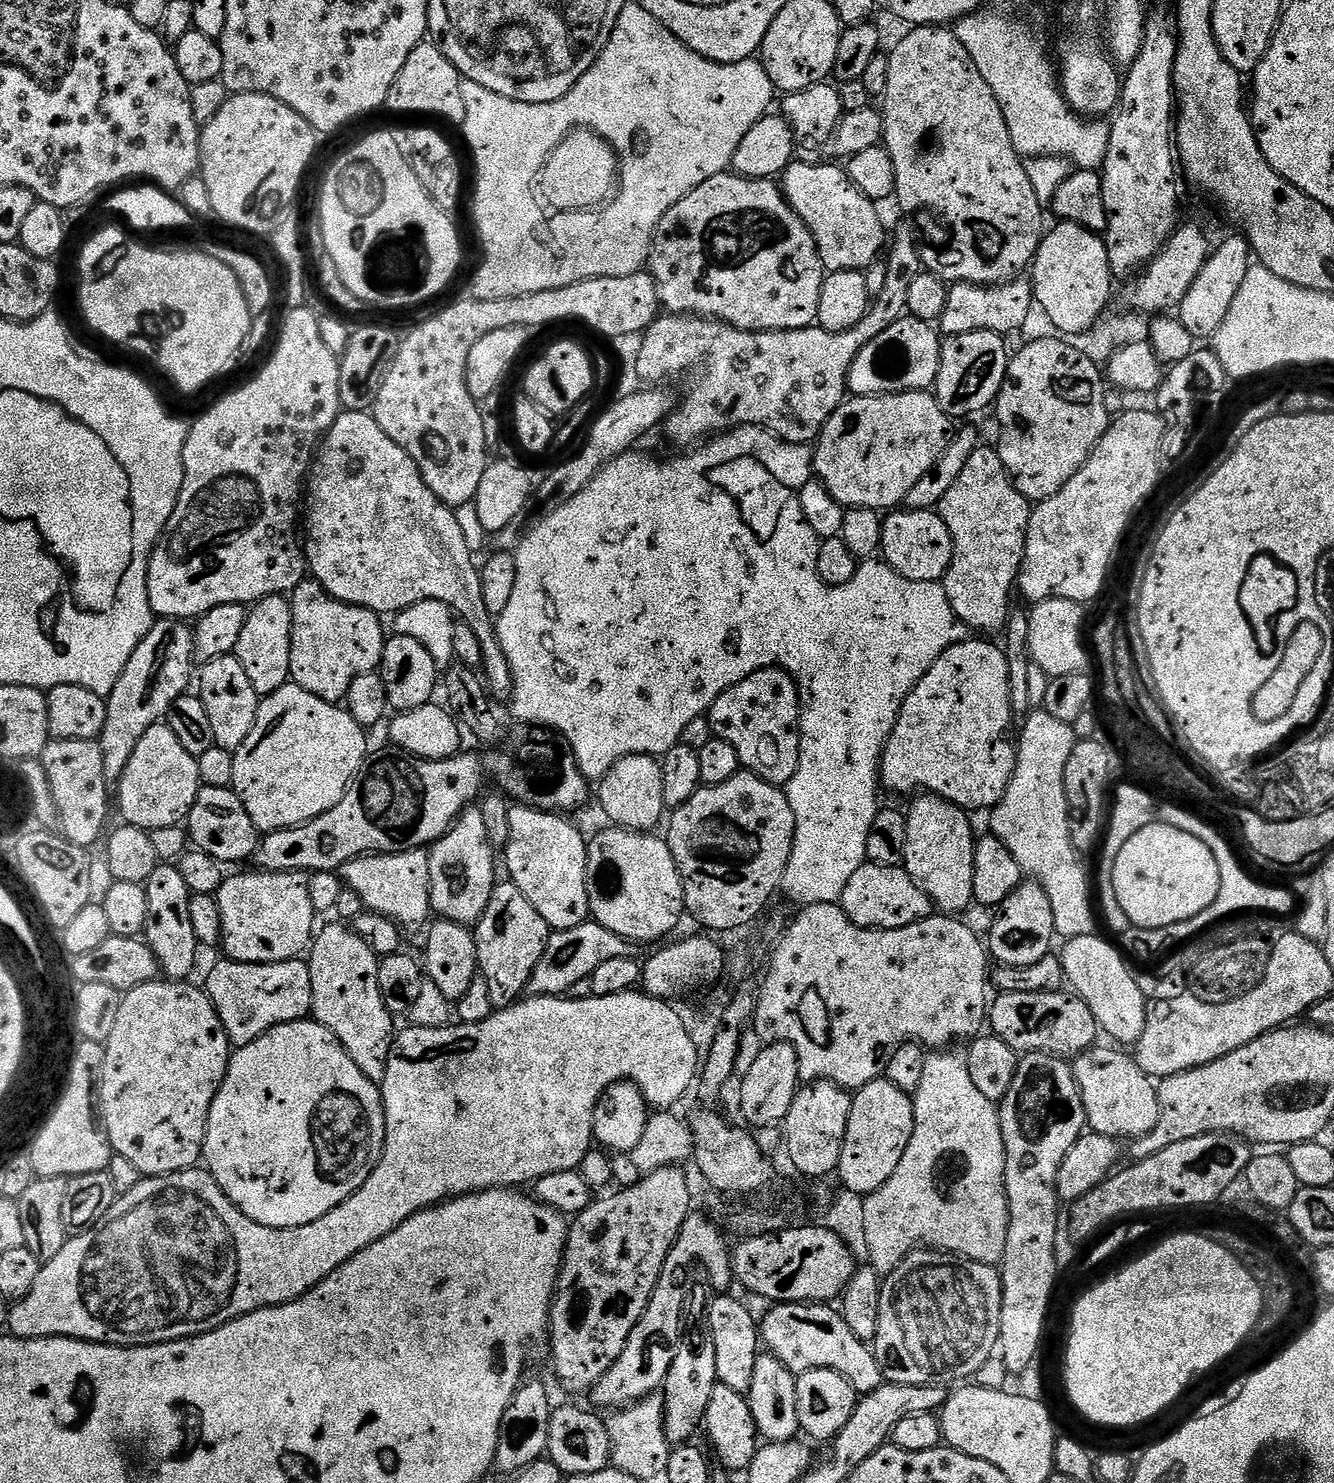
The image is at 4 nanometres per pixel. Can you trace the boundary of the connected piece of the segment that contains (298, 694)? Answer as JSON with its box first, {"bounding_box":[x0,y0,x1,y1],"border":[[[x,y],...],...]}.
{"bounding_box":[232,682,369,834],"border":[[[291,682],[283,684],[274,694],[263,697],[258,706],[254,730],[246,737],[246,742],[238,746],[234,754],[234,778],[232,791],[246,806],[246,814],[254,822],[257,833],[267,834],[283,828],[297,828],[300,824],[310,822],[326,814],[346,794],[352,785],[364,757],[369,755],[368,740],[365,729],[340,704],[331,704],[310,690]]]}

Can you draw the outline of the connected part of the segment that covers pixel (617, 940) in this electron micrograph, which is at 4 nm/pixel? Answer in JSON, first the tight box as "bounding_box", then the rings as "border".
{"bounding_box":[528,922,629,997],"border":[[[585,922],[561,932],[553,931],[548,937],[542,962],[538,962],[530,978],[528,992],[538,996],[563,997],[570,990],[570,986],[574,986],[574,982],[582,982],[592,977],[594,970],[598,970],[602,962],[610,962],[610,958],[622,958],[629,955],[629,952],[629,941],[595,922]]]}

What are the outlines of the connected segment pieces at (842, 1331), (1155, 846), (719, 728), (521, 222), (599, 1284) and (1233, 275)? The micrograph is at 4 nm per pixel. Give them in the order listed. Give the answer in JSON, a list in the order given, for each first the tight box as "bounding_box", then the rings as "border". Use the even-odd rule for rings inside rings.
[{"bounding_box":[760,1302,884,1396],"border":[[[818,1302],[776,1304],[771,1308],[760,1324],[761,1339],[769,1353],[796,1375],[812,1369],[832,1369],[842,1374],[860,1396],[872,1393],[884,1382],[875,1351],[854,1334],[839,1309]]]},{"bounding_box":[1114,822,1216,926],"border":[[[1157,822],[1138,830],[1138,834],[1134,834],[1134,838],[1130,838],[1126,846],[1122,846],[1122,851],[1118,853],[1118,862],[1114,862],[1114,894],[1118,894],[1118,906],[1128,908],[1128,916],[1132,916],[1132,920],[1140,920],[1140,924],[1170,924],[1172,926],[1172,920],[1184,920],[1184,916],[1194,916],[1194,913],[1200,912],[1200,908],[1204,908],[1204,904],[1208,904],[1208,900],[1212,900],[1212,896],[1216,896],[1216,864],[1212,864],[1212,856],[1208,856],[1208,851],[1212,848],[1213,845],[1200,842],[1199,838],[1190,834],[1184,826],[1175,828],[1169,824]]]},{"bounding_box":[706,668,800,786],"border":[[[763,668],[730,686],[706,713],[715,739],[730,742],[747,771],[766,782],[787,786],[800,757],[800,692],[783,668]]]},{"bounding_box":[460,2,774,300],"border":[[[626,2],[622,6],[622,14],[618,14],[618,22],[614,22],[614,30],[610,34],[606,46],[602,46],[602,54],[598,54],[594,66],[590,66],[590,70],[586,70],[586,74],[582,74],[582,78],[578,78],[578,82],[574,82],[574,86],[565,96],[554,102],[546,102],[545,104],[518,102],[506,98],[502,94],[494,94],[494,90],[486,90],[486,86],[478,86],[478,82],[473,80],[461,79],[460,85],[462,86],[462,102],[466,102],[466,118],[462,125],[462,131],[464,131],[464,140],[468,143],[469,150],[472,151],[472,160],[476,163],[476,197],[472,200],[472,216],[476,219],[476,232],[480,235],[481,246],[484,247],[484,265],[477,270],[476,277],[472,280],[471,295],[477,300],[514,298],[522,294],[554,290],[562,284],[573,284],[590,278],[614,278],[615,276],[624,276],[627,272],[641,271],[647,265],[648,257],[652,251],[654,230],[658,226],[658,222],[662,222],[666,210],[670,210],[670,206],[678,206],[678,202],[682,202],[682,198],[686,198],[686,194],[690,194],[690,190],[702,186],[702,182],[706,182],[706,178],[714,178],[731,169],[732,159],[738,150],[738,145],[742,143],[742,138],[746,138],[746,134],[750,131],[750,126],[754,126],[754,122],[769,115],[771,108],[768,107],[772,104],[772,96],[774,97],[770,74],[766,74],[764,65],[760,63],[759,59],[749,58],[742,62],[730,62],[729,64],[719,64],[713,60],[707,60],[702,54],[690,50],[690,46],[678,42],[678,38],[674,38],[674,34],[670,34],[670,30],[666,30],[666,26],[662,26],[662,22],[658,22],[658,18],[654,18],[648,11],[642,10],[642,6],[638,6],[634,2]],[[577,123],[592,124],[592,128],[600,128],[600,132],[604,132],[604,136],[612,136],[612,140],[616,140],[616,148],[624,148],[624,152],[628,152],[628,156],[632,156],[632,136],[636,136],[636,144],[640,144],[640,148],[636,148],[636,152],[640,152],[640,160],[636,160],[636,168],[624,168],[618,174],[621,186],[620,194],[618,194],[616,204],[612,208],[608,208],[607,212],[603,212],[601,215],[589,215],[586,218],[565,215],[559,216],[559,218],[545,218],[544,215],[540,215],[536,207],[533,207],[533,200],[529,197],[529,179],[540,168],[541,160],[544,159],[547,150],[552,148],[556,140],[563,136],[572,124]]]},{"bounding_box":[550,1166,694,1393],"border":[[[673,1166],[656,1169],[653,1172],[647,1173],[632,1188],[620,1188],[616,1190],[613,1196],[608,1196],[605,1200],[600,1200],[600,1198],[593,1199],[588,1208],[582,1210],[580,1215],[571,1221],[570,1227],[566,1232],[568,1244],[564,1247],[564,1261],[560,1267],[560,1277],[556,1280],[556,1295],[552,1297],[552,1310],[550,1313],[552,1368],[556,1371],[556,1376],[560,1379],[560,1384],[566,1391],[589,1393],[598,1382],[598,1378],[602,1378],[602,1374],[606,1374],[610,1370],[610,1366],[614,1366],[618,1354],[622,1354],[622,1346],[626,1346],[626,1338],[630,1338],[630,1330],[634,1330],[634,1326],[648,1309],[648,1303],[654,1294],[654,1286],[662,1274],[662,1266],[666,1262],[666,1258],[670,1254],[678,1234],[682,1230],[682,1226],[688,1221],[688,1217],[693,1211],[692,1194],[694,1194],[694,1188],[687,1184],[683,1167]]]},{"bounding_box":[1177,235,1252,340],"border":[[[1236,235],[1226,239],[1217,249],[1215,247],[1209,253],[1208,260],[1203,264],[1202,270],[1191,283],[1190,290],[1186,292],[1177,307],[1177,319],[1180,319],[1193,339],[1208,340],[1215,336],[1218,327],[1221,326],[1229,312],[1230,303],[1238,294],[1243,279],[1252,267],[1251,244],[1248,243],[1247,237]]]}]

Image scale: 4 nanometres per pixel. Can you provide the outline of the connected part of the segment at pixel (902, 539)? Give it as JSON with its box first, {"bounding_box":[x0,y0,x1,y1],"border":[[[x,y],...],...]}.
{"bounding_box":[880,508,952,582],"border":[[[927,508],[892,510],[883,517],[883,522],[880,552],[885,564],[902,574],[902,578],[910,578],[914,582],[943,581],[952,561],[952,539],[939,511]]]}

